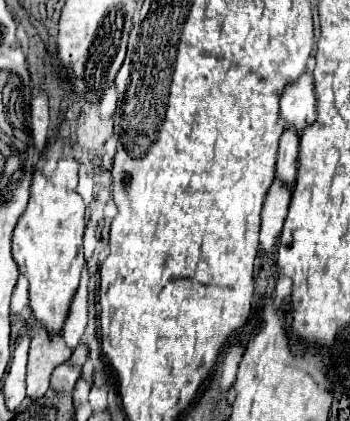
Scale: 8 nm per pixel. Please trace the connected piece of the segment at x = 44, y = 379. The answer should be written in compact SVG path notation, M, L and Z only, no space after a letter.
M35 329L31 335L29 363L27 363L27 397L39 399L49 389L49 377L55 367L71 357L71 349L63 337L49 339L45 329Z

